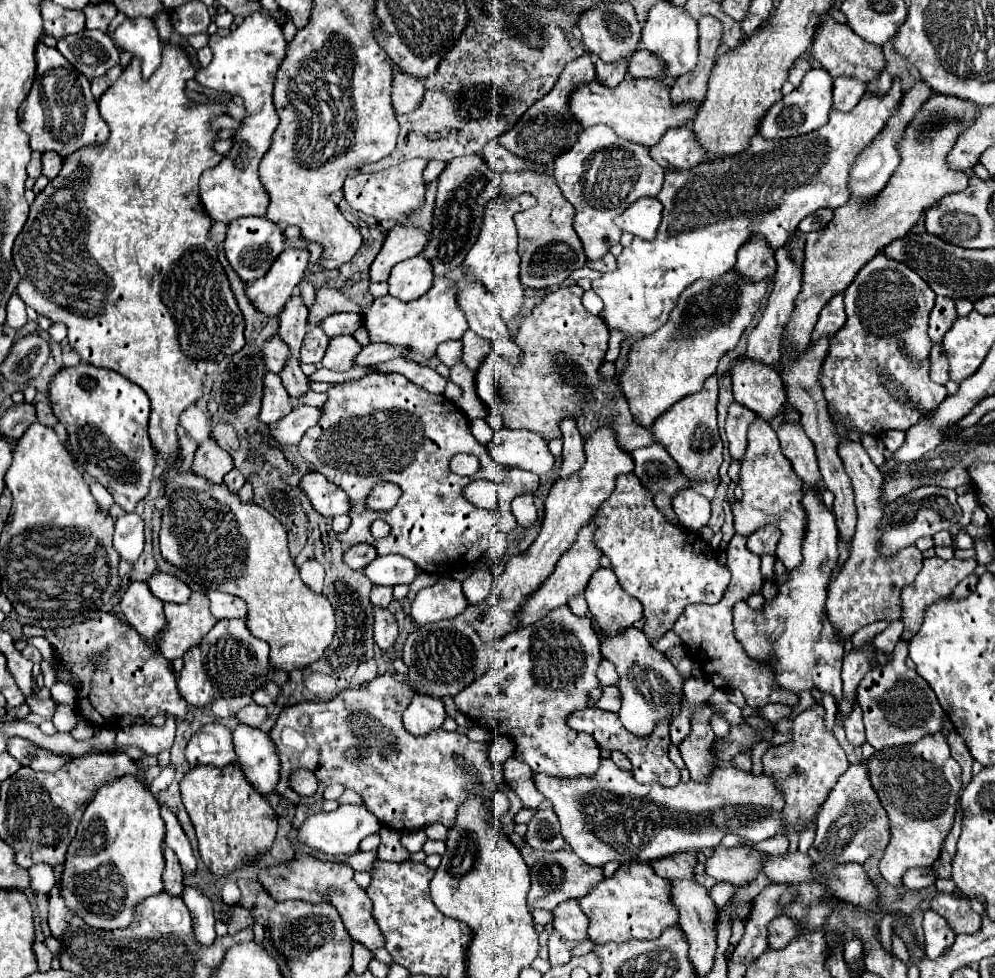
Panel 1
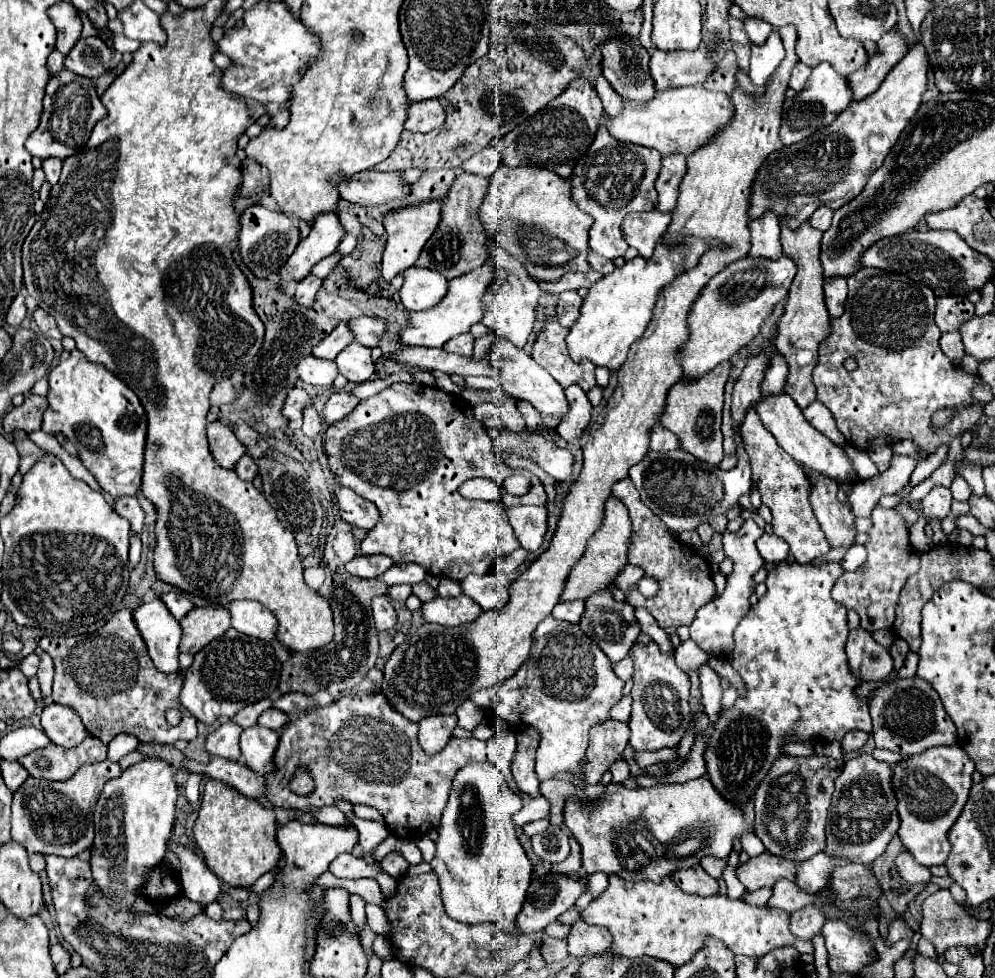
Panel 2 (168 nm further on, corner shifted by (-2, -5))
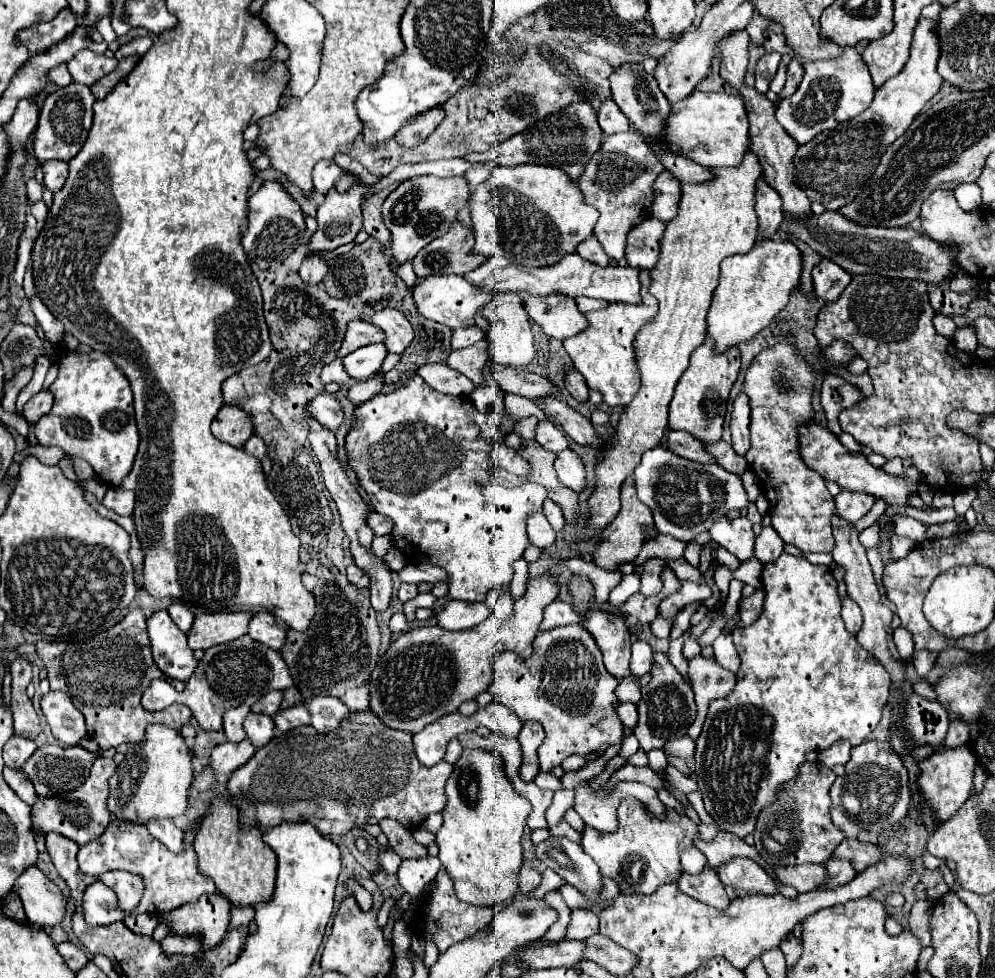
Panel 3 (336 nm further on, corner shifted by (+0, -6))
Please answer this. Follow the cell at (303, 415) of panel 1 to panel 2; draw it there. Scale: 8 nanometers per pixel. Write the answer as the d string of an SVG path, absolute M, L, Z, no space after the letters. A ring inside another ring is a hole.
M336 391L336 393L332 393L332 397L328 399L328 403L324 407L324 419L328 423L336 423L342 417L346 417L358 403L360 403L360 399L354 393L348 393L348 391L338 393Z

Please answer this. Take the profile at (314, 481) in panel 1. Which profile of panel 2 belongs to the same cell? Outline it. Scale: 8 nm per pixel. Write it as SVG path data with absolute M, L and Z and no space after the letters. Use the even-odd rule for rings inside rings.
M340 487L336 489L336 501L340 505L340 515L344 521L348 521L354 527L362 529L372 529L380 521L380 511L376 509L374 503L368 499L356 495L354 491Z

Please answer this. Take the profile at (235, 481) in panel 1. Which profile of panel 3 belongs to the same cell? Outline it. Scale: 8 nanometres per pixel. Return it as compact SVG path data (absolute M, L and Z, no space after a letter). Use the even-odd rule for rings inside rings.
M252 436L252 438L246 442L244 450L246 450L250 456L258 458L258 460L262 460L262 458L266 456L266 446L262 444L262 440L258 440L258 436Z

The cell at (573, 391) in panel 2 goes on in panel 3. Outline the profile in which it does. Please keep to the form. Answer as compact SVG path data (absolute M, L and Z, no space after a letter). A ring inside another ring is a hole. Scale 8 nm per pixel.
M568 370L566 378L564 378L564 386L568 390L568 394L578 402L578 404L586 404L588 402L588 386L586 380L582 380L580 372Z

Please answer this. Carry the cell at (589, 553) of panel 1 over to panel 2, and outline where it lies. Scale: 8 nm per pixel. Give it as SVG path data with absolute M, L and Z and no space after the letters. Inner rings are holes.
M610 495L608 501L606 501L604 523L590 537L584 557L572 567L572 571L568 575L568 581L566 581L566 587L564 587L564 593L562 593L562 601L572 601L572 599L586 601L594 591L600 591L600 587L608 587L614 581L614 577L628 563L626 553L628 553L628 539L630 537L632 537L632 523L630 523L630 517L628 517L628 509L614 495Z

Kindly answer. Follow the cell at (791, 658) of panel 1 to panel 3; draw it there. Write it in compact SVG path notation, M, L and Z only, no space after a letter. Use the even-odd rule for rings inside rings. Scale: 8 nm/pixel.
M782 554L776 562L764 564L762 586L764 586L764 594L766 594L764 596L762 614L758 616L758 620L754 624L736 628L732 632L734 646L736 646L738 656L742 660L740 670L736 672L736 678L738 678L736 686L726 698L710 702L710 710L708 710L708 716L706 716L706 722L704 722L704 730L696 740L696 754L694 754L694 774L696 774L698 790L702 792L702 798L704 798L708 814L718 822L718 826L722 830L732 832L732 834L736 834L740 838L744 838L744 836L754 832L754 824L756 824L758 812L766 804L770 804L770 800L774 800L774 790L778 790L780 784L784 784L786 780L790 780L790 778L794 778L798 774L798 766L806 760L806 752L810 752L810 750L826 750L838 740L848 740L852 746L858 746L868 738L868 734L880 722L882 708L886 706L888 690L890 690L890 684L892 684L890 674L886 672L886 668L870 652L866 652L856 642L856 638L850 636L850 632L846 632L842 616L840 616L842 602L840 602L840 596L838 596L838 590L836 590L836 578L832 576L828 566L814 566L806 558L796 558L796 556L790 556L790 554Z

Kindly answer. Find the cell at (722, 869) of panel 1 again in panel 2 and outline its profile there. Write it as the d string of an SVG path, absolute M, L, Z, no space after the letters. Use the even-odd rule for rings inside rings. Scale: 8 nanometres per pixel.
M762 853L752 857L748 863L738 865L738 879L744 883L746 889L756 891L760 887L772 887L778 879L796 879L798 865L790 859L780 859L770 853Z

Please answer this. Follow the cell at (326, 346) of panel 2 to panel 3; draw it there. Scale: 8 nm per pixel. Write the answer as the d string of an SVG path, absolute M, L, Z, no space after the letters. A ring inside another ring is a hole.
M354 320L354 322L348 324L348 330L346 330L346 336L344 336L342 348L338 350L338 356L344 358L346 354L354 352L356 348L368 346L372 342L382 342L382 332L378 332L378 328L374 328L368 322Z

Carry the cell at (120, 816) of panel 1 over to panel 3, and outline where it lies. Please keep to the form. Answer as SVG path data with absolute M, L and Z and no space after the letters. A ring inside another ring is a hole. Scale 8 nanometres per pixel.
M152 724L146 740L134 746L108 780L108 810L114 818L146 826L150 820L178 818L186 810L186 790L192 784L192 756L178 732Z

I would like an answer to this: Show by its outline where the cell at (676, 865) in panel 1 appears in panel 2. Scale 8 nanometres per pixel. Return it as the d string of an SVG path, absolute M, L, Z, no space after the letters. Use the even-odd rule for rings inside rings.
M694 865L694 867L684 869L684 871L676 871L670 877L686 893L702 895L702 897L718 893L718 881L714 877L710 877L700 865Z

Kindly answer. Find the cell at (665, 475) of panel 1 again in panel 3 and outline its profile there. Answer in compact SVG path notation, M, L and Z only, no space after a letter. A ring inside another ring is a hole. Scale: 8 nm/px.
M656 446L642 456L642 462L634 470L634 480L638 498L652 510L656 530L684 542L706 532L718 518L732 510L744 510L750 504L738 474L698 472L698 462L684 460L664 446Z

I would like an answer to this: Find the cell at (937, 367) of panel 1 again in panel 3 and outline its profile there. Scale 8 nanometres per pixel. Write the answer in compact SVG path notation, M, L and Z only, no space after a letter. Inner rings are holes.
M936 314L934 316L934 328L936 328L936 332L940 336L944 336L948 340L952 340L954 338L954 332L958 330L958 326L954 324L954 320L948 318L948 316L942 316L942 314Z

